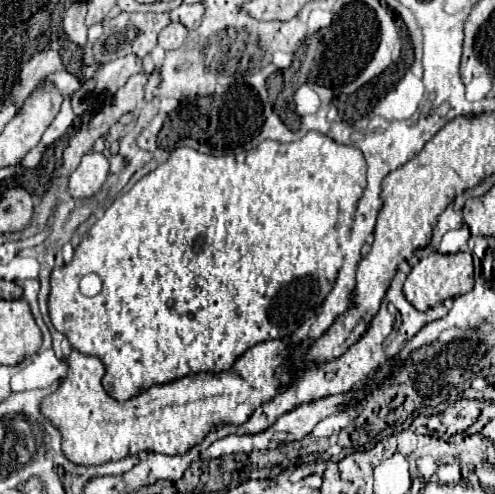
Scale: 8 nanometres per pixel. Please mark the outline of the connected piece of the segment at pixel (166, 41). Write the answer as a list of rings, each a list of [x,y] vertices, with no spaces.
[[[170,22],[158,36],[158,44],[164,50],[176,50],[178,46],[182,46],[182,42],[186,40],[188,30],[180,24],[180,22]]]

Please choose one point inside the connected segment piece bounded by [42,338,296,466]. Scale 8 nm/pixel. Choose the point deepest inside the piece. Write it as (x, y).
(171, 418)

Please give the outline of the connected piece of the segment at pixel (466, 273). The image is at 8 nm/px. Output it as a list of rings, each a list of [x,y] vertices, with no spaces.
[[[432,252],[426,258],[418,260],[418,264],[412,266],[406,282],[404,282],[404,294],[406,300],[420,312],[436,306],[438,302],[444,302],[446,298],[454,298],[460,294],[470,292],[474,286],[474,266],[472,266],[472,254],[470,252],[458,252],[458,254],[438,254]]]

